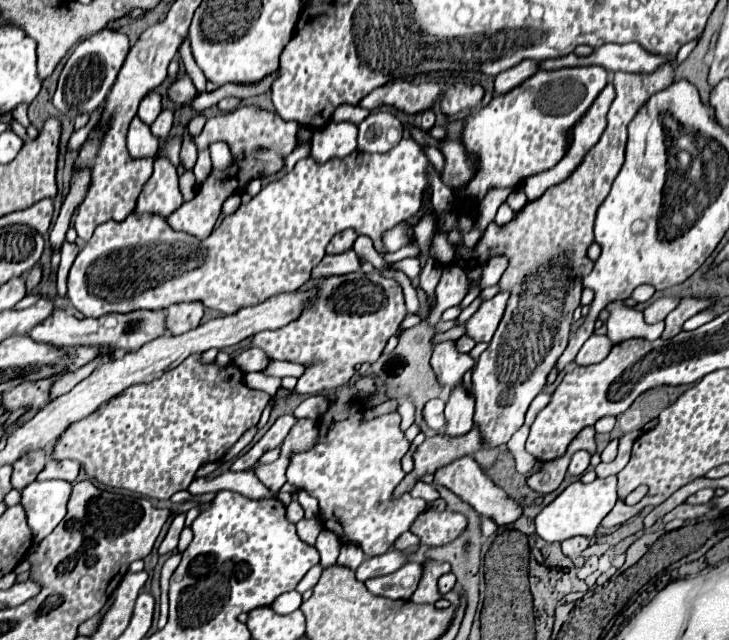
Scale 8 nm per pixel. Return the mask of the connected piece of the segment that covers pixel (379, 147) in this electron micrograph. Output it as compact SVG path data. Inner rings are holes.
M371 112L359 124L359 148L365 152L387 152L399 144L403 124L391 112Z

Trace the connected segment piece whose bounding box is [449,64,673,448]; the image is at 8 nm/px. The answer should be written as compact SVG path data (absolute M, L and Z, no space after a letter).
M671 64L659 68L653 76L617 72L613 80L613 84L617 84L617 96L607 114L607 128L601 140L587 152L585 160L565 182L549 188L541 198L527 202L527 206L517 212L513 222L507 226L499 228L495 222L489 224L483 240L479 240L471 250L461 244L459 230L471 230L475 222L473 216L461 214L459 228L449 234L453 246L457 246L455 262L459 268L485 264L491 256L499 254L509 258L509 268L505 270L499 288L509 290L511 298L489 348L481 354L473 368L473 422L487 448L505 446L513 432L523 426L529 404L541 392L547 374L567 348L573 310L579 306L583 290L581 276L589 274L593 268L593 262L587 258L587 248L593 244L595 214L625 162L629 120L637 114L641 104L671 82Z

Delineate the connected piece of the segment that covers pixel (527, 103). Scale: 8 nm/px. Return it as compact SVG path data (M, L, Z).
M583 66L583 68L561 68L561 70L539 70L523 84L515 86L507 94L495 96L487 106L477 108L465 122L461 130L461 142L467 154L477 160L477 174L466 187L469 201L479 202L491 188L517 188L525 178L539 174L543 170L551 170L569 150L573 126L585 116L591 108L593 100L601 94L607 84L605 68Z

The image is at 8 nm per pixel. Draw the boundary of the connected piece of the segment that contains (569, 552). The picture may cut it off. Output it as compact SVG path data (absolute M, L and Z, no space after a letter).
M575 536L573 540L565 540L561 546L563 546L563 554L573 558L573 556L581 554L589 546L589 540L585 540L583 536Z

